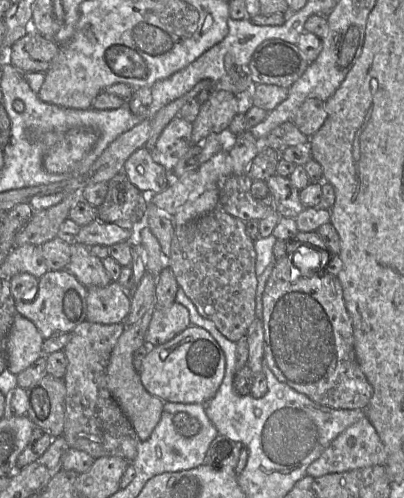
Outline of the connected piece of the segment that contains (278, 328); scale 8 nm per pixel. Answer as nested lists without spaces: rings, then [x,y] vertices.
[[[283,257],[280,260],[275,260],[276,265],[272,270],[263,294],[262,294],[262,321],[264,327],[264,360],[270,371],[274,374],[277,380],[288,385],[298,393],[301,393],[312,401],[327,406],[333,409],[362,409],[365,410],[372,397],[373,388],[368,382],[365,374],[361,370],[354,348],[353,325],[351,316],[345,306],[343,291],[340,281],[336,276],[327,272],[323,273],[305,273],[287,258]]]

